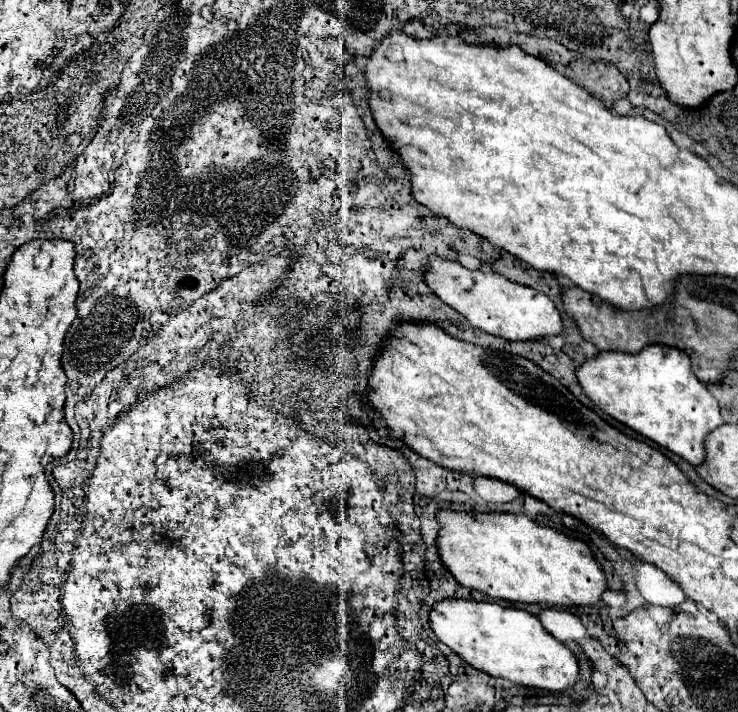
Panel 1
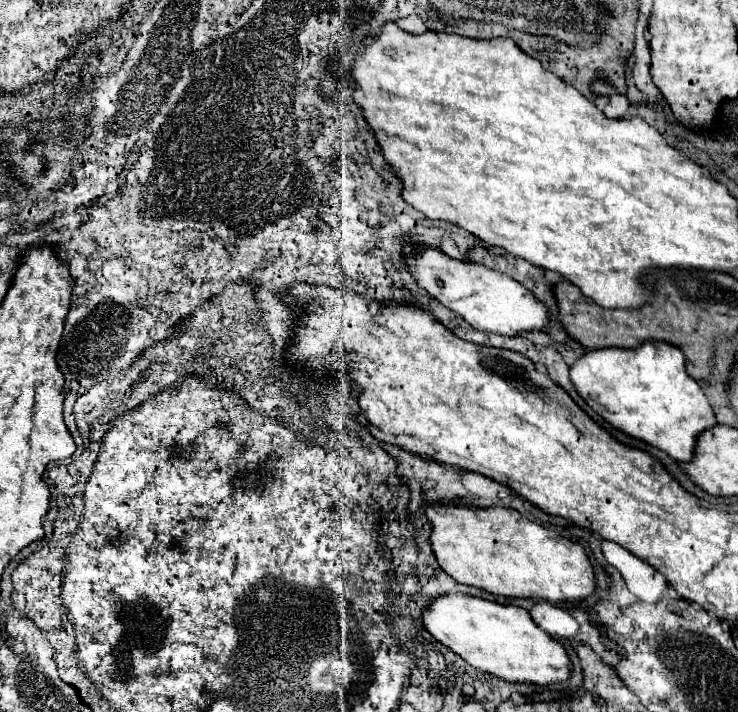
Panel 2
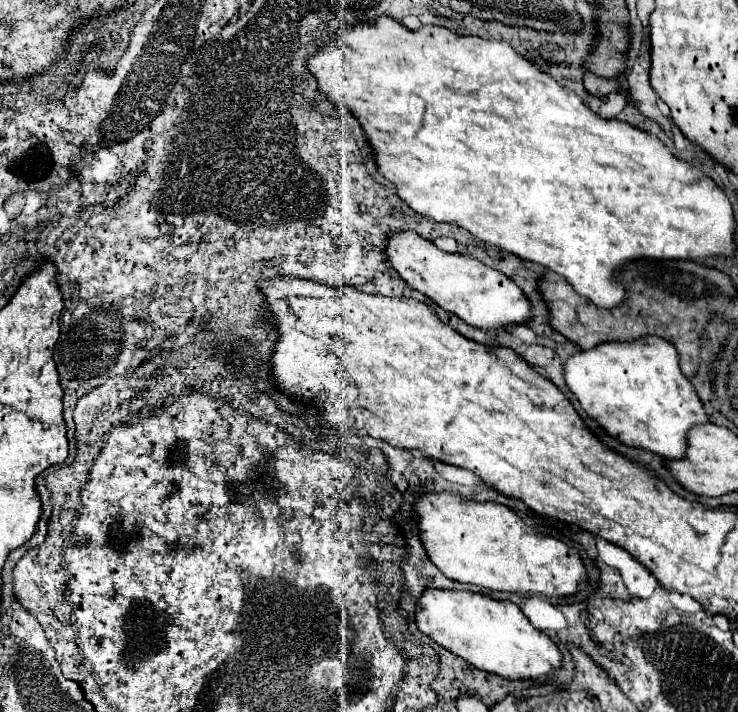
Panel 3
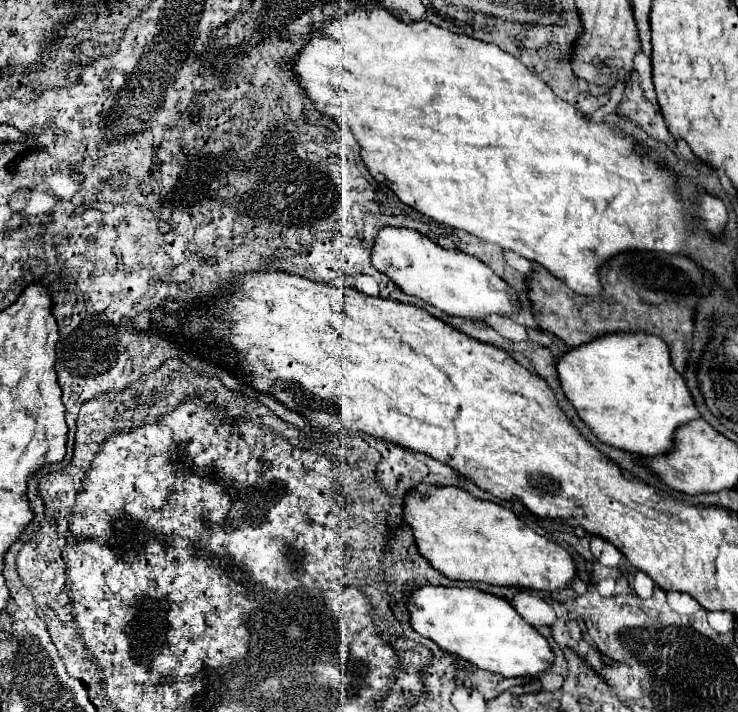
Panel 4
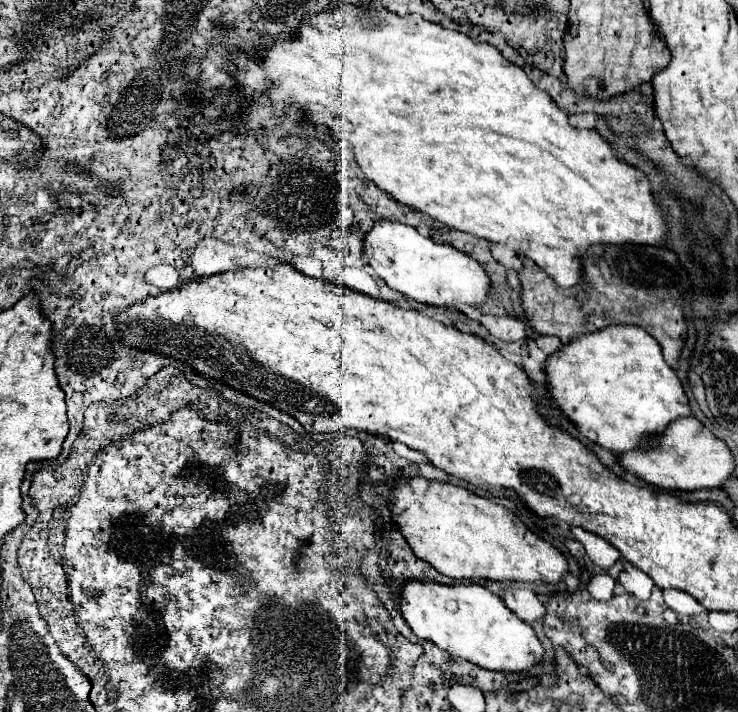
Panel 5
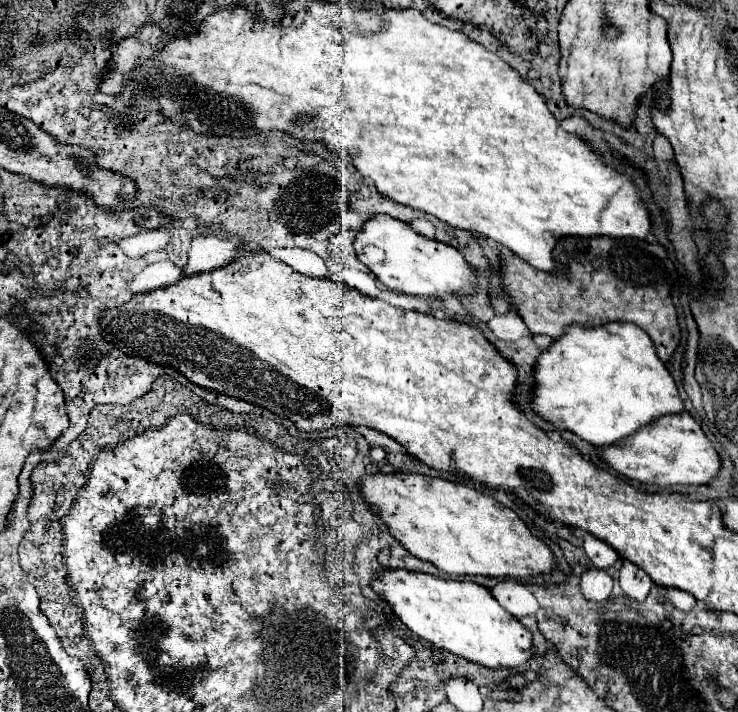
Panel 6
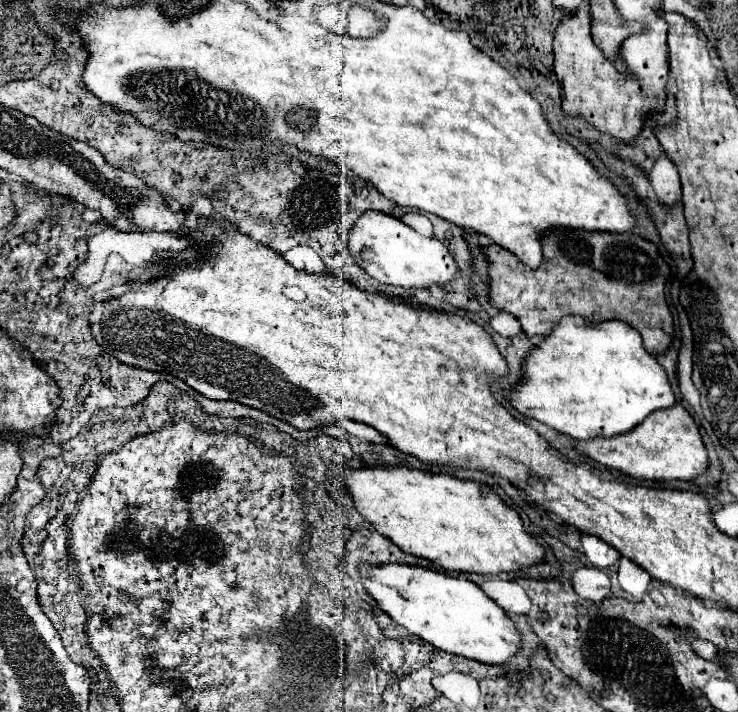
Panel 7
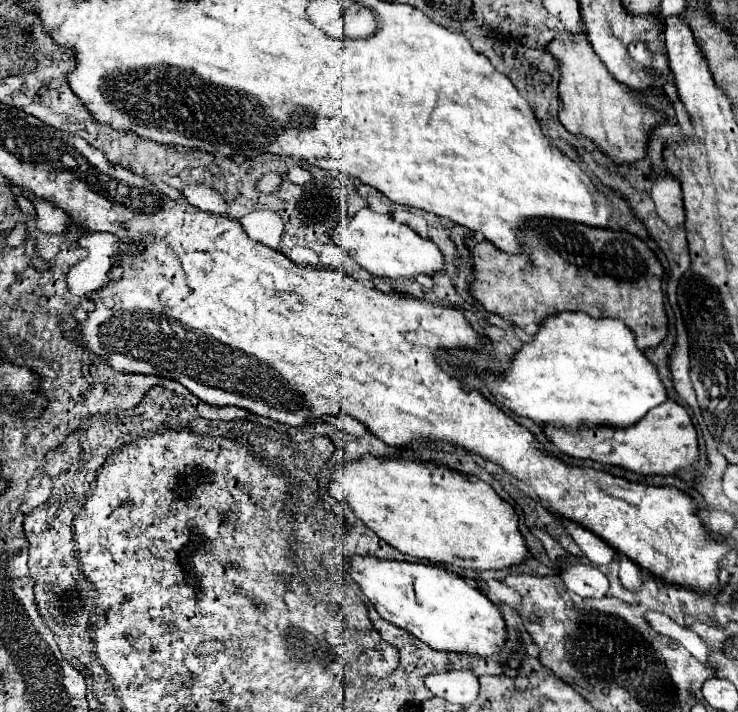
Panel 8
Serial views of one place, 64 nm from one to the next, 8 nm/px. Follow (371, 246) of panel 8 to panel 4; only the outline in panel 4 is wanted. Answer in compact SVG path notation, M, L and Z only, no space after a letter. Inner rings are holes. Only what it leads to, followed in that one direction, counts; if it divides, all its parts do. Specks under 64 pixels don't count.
M380 228L372 248L372 264L402 292L416 296L452 316L480 320L482 316L490 314L512 316L518 312L516 292L506 286L504 280L500 280L486 264L470 254L460 252L458 248L442 248L428 236L410 228Z

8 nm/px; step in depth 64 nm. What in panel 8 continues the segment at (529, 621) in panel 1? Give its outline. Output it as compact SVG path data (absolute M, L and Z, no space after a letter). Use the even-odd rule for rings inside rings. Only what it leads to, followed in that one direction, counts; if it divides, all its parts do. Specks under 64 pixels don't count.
M354 554L348 562L350 578L360 586L362 594L374 604L376 612L390 624L400 626L426 642L434 650L446 652L468 652L488 658L500 652L506 640L506 624L500 610L474 586L468 586L458 574L450 572L438 564L420 564L420 562L400 562L400 560L380 560L378 556L360 556Z

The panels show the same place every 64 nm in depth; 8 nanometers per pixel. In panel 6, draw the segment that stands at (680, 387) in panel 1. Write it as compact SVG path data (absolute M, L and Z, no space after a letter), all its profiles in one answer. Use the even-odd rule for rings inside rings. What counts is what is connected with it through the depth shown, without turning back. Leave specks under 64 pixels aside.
M612 322L600 328L570 324L568 332L564 332L562 338L556 338L548 350L542 350L534 368L530 408L546 422L552 422L556 428L570 430L578 438L594 446L606 446L634 434L636 430L646 426L646 422L652 422L664 414L682 412L684 404L678 396L678 388L670 372L656 356L654 344L648 334L640 332L640 328L634 324Z

